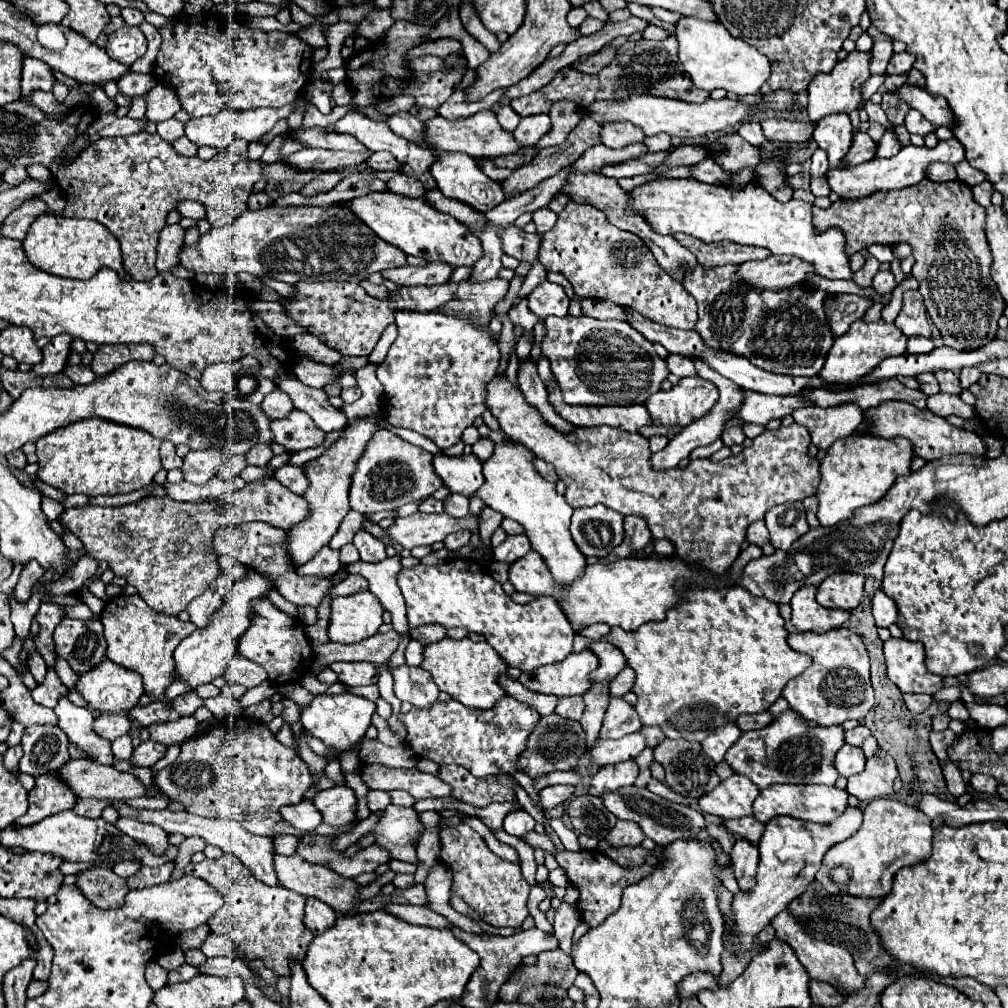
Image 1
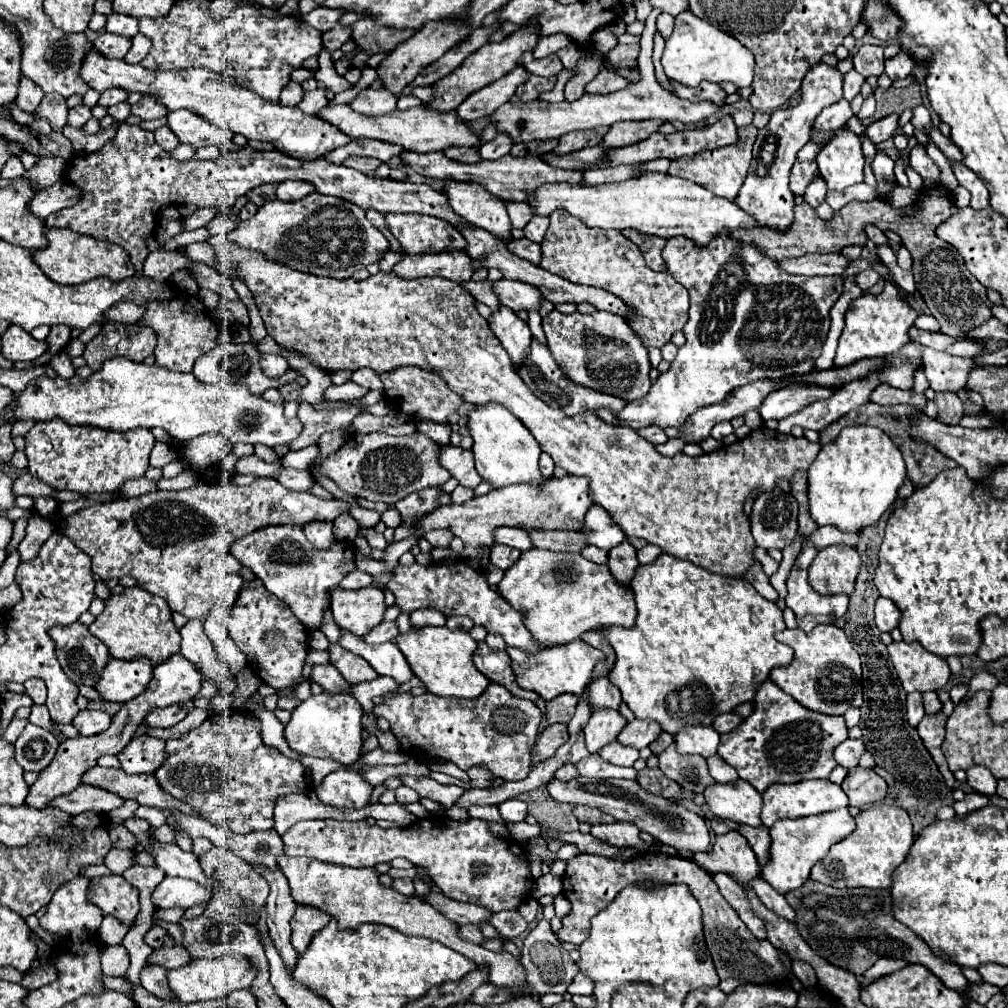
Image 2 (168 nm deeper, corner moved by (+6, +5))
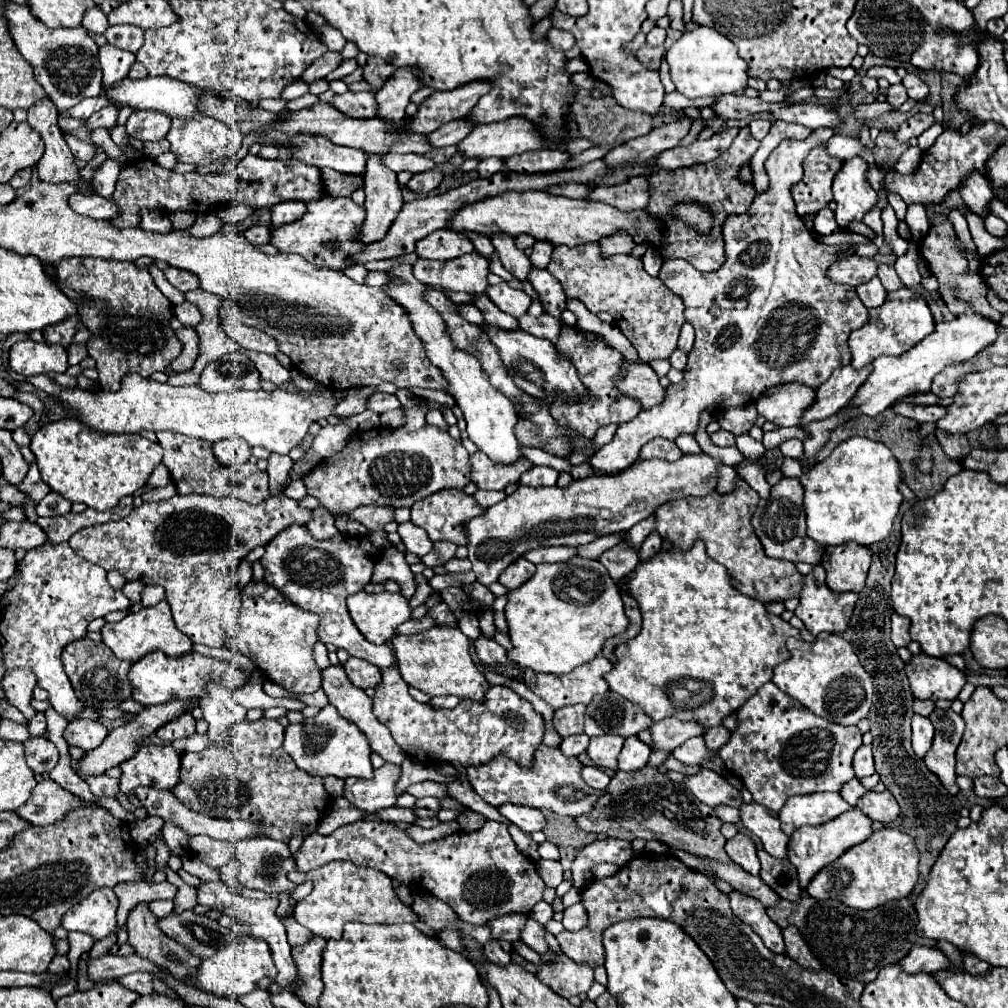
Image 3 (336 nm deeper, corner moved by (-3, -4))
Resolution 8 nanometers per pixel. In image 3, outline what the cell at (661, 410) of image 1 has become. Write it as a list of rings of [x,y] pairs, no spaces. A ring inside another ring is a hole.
[[[821,127],[814,129],[806,139],[782,139],[782,141],[780,141],[780,145],[778,145],[778,147],[770,153],[770,157],[766,159],[766,173],[768,173],[768,179],[770,179],[768,189],[756,195],[756,199],[752,201],[752,205],[750,205],[750,209],[748,209],[746,213],[742,213],[742,215],[734,215],[734,213],[732,213],[732,215],[728,215],[726,221],[724,221],[722,235],[724,235],[726,261],[724,261],[724,265],[722,265],[720,269],[710,271],[710,273],[704,273],[704,271],[692,269],[690,263],[684,261],[684,259],[666,259],[666,261],[662,263],[658,277],[664,281],[664,285],[666,285],[672,293],[676,293],[676,295],[680,295],[680,297],[684,299],[684,305],[686,305],[686,321],[692,323],[692,327],[696,329],[696,343],[694,343],[692,351],[688,353],[688,365],[686,365],[686,369],[684,369],[684,379],[682,379],[682,383],[666,387],[666,399],[664,399],[660,405],[650,407],[650,409],[644,409],[636,419],[618,425],[618,431],[616,431],[614,439],[612,439],[608,445],[600,447],[600,449],[594,453],[594,457],[590,459],[590,463],[592,463],[594,469],[598,469],[598,471],[602,471],[602,473],[616,473],[616,471],[622,471],[622,469],[626,469],[628,465],[632,465],[632,463],[638,459],[638,453],[640,453],[642,445],[648,443],[650,439],[654,439],[654,437],[664,437],[664,439],[674,441],[674,439],[680,437],[680,435],[694,435],[694,433],[698,431],[698,427],[700,427],[700,415],[702,415],[704,411],[708,411],[708,413],[722,413],[722,411],[726,411],[726,409],[730,409],[730,407],[744,407],[744,405],[750,405],[750,403],[754,403],[754,401],[758,399],[758,395],[760,395],[766,387],[774,387],[774,385],[778,385],[778,383],[798,381],[798,383],[808,383],[812,389],[818,389],[818,387],[832,375],[834,369],[846,367],[846,365],[850,363],[850,349],[846,347],[846,339],[848,339],[848,335],[850,335],[854,329],[858,329],[858,327],[862,327],[862,323],[866,323],[866,319],[868,319],[868,309],[866,309],[866,307],[862,305],[862,301],[858,299],[854,287],[842,287],[842,285],[830,283],[830,279],[826,279],[826,275],[824,275],[824,273],[826,273],[826,267],[830,267],[830,263],[834,263],[834,261],[838,259],[838,257],[836,257],[838,251],[840,251],[840,249],[846,249],[848,245],[832,247],[832,245],[822,245],[822,243],[814,241],[814,237],[810,235],[808,227],[806,227],[806,225],[802,223],[802,219],[798,217],[796,205],[794,205],[794,199],[792,199],[792,187],[794,187],[796,183],[800,183],[802,177],[804,177],[804,167],[802,167],[802,163],[804,163],[806,155],[808,155],[814,147],[826,143],[833,135],[834,132],[831,128]]]

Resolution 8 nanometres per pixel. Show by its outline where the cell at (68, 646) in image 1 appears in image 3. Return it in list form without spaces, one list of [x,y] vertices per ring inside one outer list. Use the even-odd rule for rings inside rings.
[[[82,637],[78,641],[72,641],[70,645],[64,647],[62,651],[62,661],[64,661],[64,671],[76,691],[76,697],[92,709],[100,707],[118,707],[122,701],[130,699],[130,683],[128,683],[128,671],[130,665],[128,661],[118,659],[112,649],[108,649],[102,641],[94,643],[88,637]]]

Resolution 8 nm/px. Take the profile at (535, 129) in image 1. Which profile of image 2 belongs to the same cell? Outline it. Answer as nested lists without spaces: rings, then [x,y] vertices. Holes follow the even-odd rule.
[[[497,134],[491,142],[487,142],[479,148],[479,156],[483,160],[495,160],[495,158],[505,156],[511,150],[511,146],[513,146],[513,142],[507,134]]]

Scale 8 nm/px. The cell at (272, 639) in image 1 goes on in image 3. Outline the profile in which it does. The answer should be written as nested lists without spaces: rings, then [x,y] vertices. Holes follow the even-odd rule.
[[[250,581],[242,591],[242,609],[228,645],[250,657],[262,673],[292,695],[310,695],[320,689],[320,671],[312,659],[312,647],[318,641],[318,615],[292,605],[278,589],[264,581]]]

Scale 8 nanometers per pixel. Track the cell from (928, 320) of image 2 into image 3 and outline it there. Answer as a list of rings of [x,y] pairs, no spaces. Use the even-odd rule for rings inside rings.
[[[966,311],[964,315],[954,317],[952,321],[938,323],[936,331],[932,335],[926,335],[926,339],[922,339],[918,347],[912,347],[910,351],[906,351],[906,355],[898,355],[898,357],[884,355],[884,357],[874,359],[872,363],[874,369],[870,377],[858,389],[854,399],[842,409],[842,413],[848,413],[850,407],[856,407],[860,413],[866,413],[868,417],[876,417],[904,397],[910,397],[916,393],[928,393],[934,375],[942,371],[944,365],[970,359],[978,351],[982,351],[982,347],[994,343],[996,327],[998,327],[996,323],[982,319],[982,315],[978,315],[976,311]]]

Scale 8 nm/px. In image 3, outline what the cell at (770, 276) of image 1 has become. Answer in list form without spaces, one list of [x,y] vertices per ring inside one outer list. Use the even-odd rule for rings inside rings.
[[[852,255],[850,259],[840,259],[840,261],[832,263],[830,269],[826,271],[826,277],[832,283],[856,287],[856,285],[870,281],[876,275],[876,269],[878,269],[878,265],[874,259]]]

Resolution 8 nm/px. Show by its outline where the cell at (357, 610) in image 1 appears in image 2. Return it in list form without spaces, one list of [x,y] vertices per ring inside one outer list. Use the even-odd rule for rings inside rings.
[[[377,586],[361,590],[335,588],[331,592],[331,610],[339,628],[345,628],[357,636],[369,634],[385,614],[385,596]]]

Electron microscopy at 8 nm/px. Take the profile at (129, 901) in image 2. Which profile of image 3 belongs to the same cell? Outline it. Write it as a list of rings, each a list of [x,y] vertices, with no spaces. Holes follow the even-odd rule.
[[[138,903],[134,909],[130,909],[126,931],[128,943],[138,955],[154,963],[162,963],[162,967],[166,967],[176,979],[190,975],[190,971],[194,971],[194,967],[200,963],[198,957],[192,957],[180,943],[162,933],[158,919],[148,909],[148,903]]]

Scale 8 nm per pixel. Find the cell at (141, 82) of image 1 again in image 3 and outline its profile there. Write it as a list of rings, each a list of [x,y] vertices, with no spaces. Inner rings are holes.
[[[108,105],[96,113],[92,113],[92,117],[86,121],[88,129],[96,129],[96,127],[112,127],[116,123],[118,117],[118,107]]]

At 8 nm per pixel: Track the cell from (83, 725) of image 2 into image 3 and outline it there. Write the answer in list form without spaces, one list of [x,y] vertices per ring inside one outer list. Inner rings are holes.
[[[92,719],[70,721],[64,731],[64,739],[68,741],[68,745],[82,747],[84,751],[96,749],[106,735],[108,735],[108,729],[100,721],[92,721]]]

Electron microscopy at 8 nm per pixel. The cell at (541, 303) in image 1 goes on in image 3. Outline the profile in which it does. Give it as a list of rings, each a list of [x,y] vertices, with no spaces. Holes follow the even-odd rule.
[[[500,283],[500,285],[494,285],[494,287],[488,287],[486,289],[486,295],[492,299],[492,303],[502,309],[504,313],[508,315],[514,315],[514,317],[522,317],[528,313],[528,307],[532,303],[532,299],[524,293],[524,291],[518,291],[518,289],[510,289],[508,283]]]

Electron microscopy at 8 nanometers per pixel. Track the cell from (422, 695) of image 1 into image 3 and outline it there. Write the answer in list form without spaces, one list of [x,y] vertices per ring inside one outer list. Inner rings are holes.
[[[288,527],[282,531],[282,535],[276,535],[268,545],[260,559],[266,575],[264,581],[278,591],[286,599],[290,599],[296,607],[304,611],[312,611],[320,617],[318,625],[318,639],[322,643],[330,643],[336,649],[346,649],[348,655],[364,659],[378,669],[396,667],[396,655],[390,649],[390,645],[372,645],[368,643],[358,627],[352,623],[348,609],[346,609],[346,597],[352,593],[358,593],[364,589],[366,583],[372,579],[374,563],[378,559],[378,549],[368,541],[366,535],[362,537],[350,537],[338,533],[330,541],[318,541],[310,535],[306,527]]]

